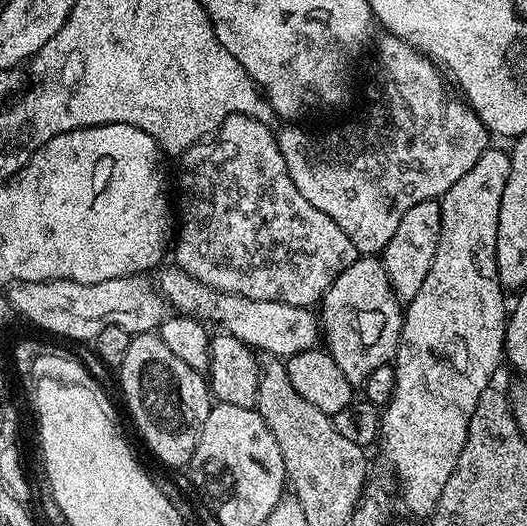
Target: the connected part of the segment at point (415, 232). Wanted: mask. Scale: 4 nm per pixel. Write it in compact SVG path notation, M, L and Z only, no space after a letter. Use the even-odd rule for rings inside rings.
M429 199L420 205L412 205L412 209L408 209L408 213L404 213L400 220L392 241L388 241L388 245L380 253L382 264L388 273L388 281L399 303L411 303L416 293L420 293L420 285L424 285L424 277L428 277L428 269L432 269L436 245L440 245L441 228L442 205L439 200Z

